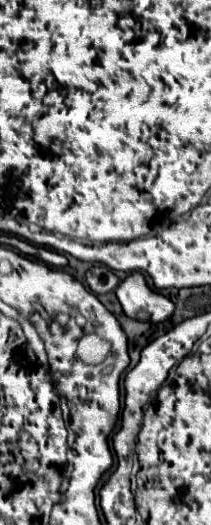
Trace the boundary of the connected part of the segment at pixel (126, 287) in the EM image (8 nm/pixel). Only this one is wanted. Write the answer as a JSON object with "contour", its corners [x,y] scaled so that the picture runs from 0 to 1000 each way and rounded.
{"contour":[[[611,522],[545,556],[583,594],[630,610],[697,602],[697,610],[716,613],[773,613],[829,590],[829,579],[791,564],[697,545],[678,522]]]}

